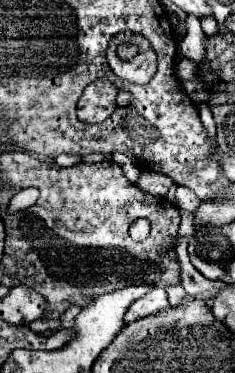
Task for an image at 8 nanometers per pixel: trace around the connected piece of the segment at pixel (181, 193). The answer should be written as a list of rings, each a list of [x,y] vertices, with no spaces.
[[[177,186],[175,200],[177,200],[177,206],[183,208],[183,210],[187,210],[187,212],[195,212],[197,204],[201,204],[201,200],[197,198],[197,194],[191,188],[185,188],[185,186]]]

